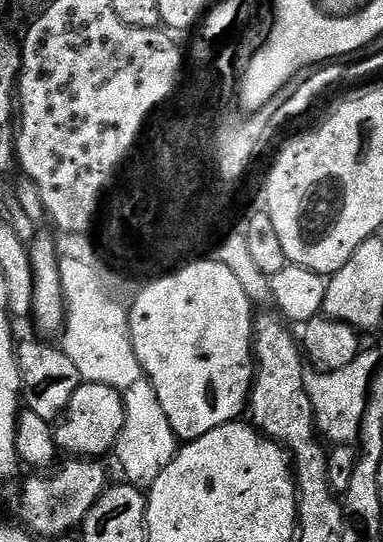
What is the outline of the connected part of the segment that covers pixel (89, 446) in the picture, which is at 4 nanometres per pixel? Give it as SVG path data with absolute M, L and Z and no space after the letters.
M81 382L66 414L55 424L56 446L65 456L99 460L115 448L126 419L124 397L110 385Z

